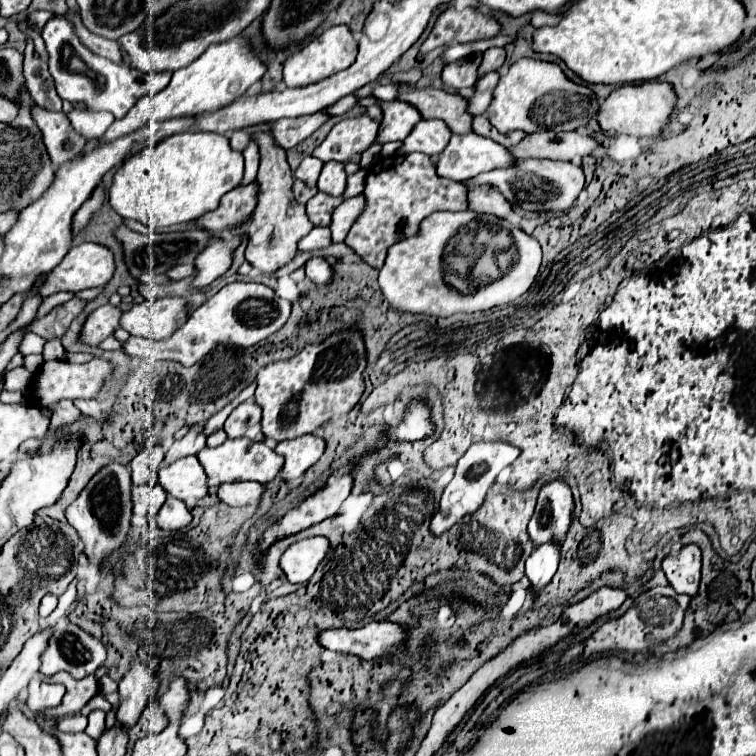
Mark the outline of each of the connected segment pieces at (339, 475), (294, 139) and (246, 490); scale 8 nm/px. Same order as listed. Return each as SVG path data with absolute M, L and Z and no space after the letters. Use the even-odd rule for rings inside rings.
M342 467L338 471L334 471L328 477L328 483L324 485L324 489L320 489L318 493L314 493L312 497L308 497L300 507L296 507L294 511L286 513L274 527L270 527L262 541L260 541L260 551L264 551L268 545L272 545L276 539L294 535L314 523L320 523L322 519L338 513L342 501L348 497L352 489L352 477L350 477L350 467Z
M324 109L324 111L318 111L316 115L302 115L296 119L280 119L274 123L272 131L274 131L276 143L284 149L290 149L290 147L298 145L300 141L304 141L306 137L310 137L328 119L330 119L330 115Z
M256 481L222 483L218 489L218 497L230 507L246 507L250 503L260 503L262 495L266 493L266 487L268 487L266 483L256 483Z

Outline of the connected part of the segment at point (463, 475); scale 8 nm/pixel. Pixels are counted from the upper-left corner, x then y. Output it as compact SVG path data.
M494 441L494 443L476 443L472 445L458 461L458 467L456 467L456 473L454 473L454 479L448 483L448 487L444 489L442 493L442 499L440 499L440 507L436 511L436 515L432 517L430 521L430 533L432 535L442 535L446 533L452 525L456 525L462 517L466 515L474 515L482 503L484 503L484 497L486 497L486 491L490 489L490 485L496 481L498 473L508 467L516 457L520 455L520 451L508 443L500 443L500 441Z

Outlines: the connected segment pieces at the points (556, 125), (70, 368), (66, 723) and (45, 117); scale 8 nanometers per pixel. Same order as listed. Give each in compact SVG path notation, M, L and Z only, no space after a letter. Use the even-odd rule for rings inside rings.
M526 57L512 63L508 73L500 77L494 91L494 101L488 107L488 117L500 133L516 129L522 129L526 133L548 129L574 131L586 127L592 119L596 119L598 107L600 105L596 93L584 83L570 81L558 63Z
M102 357L88 363L68 363L64 359L44 361L32 375L30 383L30 403L34 403L42 415L52 417L52 405L62 399L96 399L102 391L106 379L114 373L114 365Z
M81 714L68 717L68 719L58 723L58 729L64 731L64 733L80 733L80 731L86 729L86 717Z
M34 107L32 115L44 135L44 143L54 167L60 167L62 163L78 157L78 153L86 145L86 139L72 129L72 123L64 113Z

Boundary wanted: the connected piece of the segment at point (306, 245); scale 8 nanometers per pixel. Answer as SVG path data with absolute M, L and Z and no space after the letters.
M314 227L302 241L300 241L300 251L314 251L314 249L324 249L332 245L332 233L328 227Z

